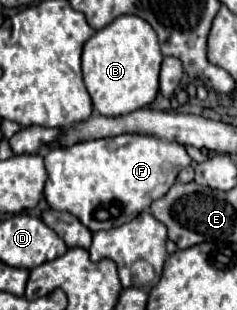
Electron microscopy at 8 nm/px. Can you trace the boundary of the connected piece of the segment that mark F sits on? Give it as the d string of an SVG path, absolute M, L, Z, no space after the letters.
M123 133L115 137L79 141L67 147L51 147L43 159L49 173L45 183L45 199L49 207L75 215L93 233L101 229L115 229L127 221L133 221L155 199L163 197L177 181L177 173L191 163L191 157L179 143L163 141L145 133Z

